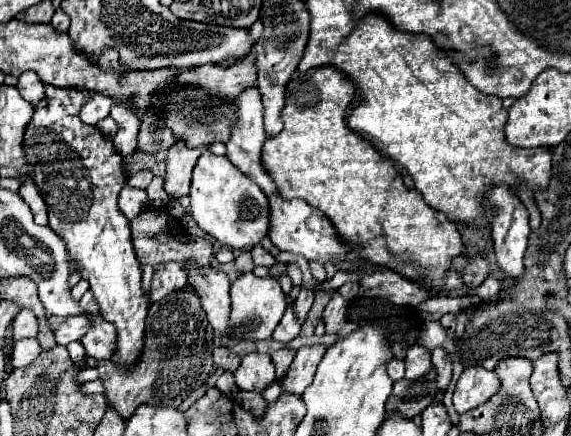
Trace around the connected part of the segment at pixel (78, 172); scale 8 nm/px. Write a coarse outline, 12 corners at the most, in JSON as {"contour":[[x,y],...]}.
{"contour":[[47,85],[25,129],[49,227],[117,329],[143,351],[149,295],[117,207],[123,157]]}

